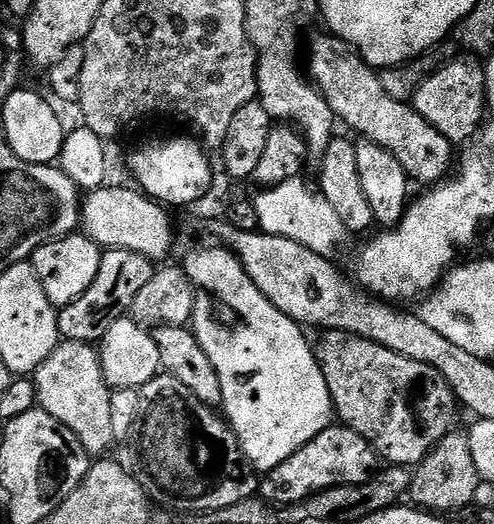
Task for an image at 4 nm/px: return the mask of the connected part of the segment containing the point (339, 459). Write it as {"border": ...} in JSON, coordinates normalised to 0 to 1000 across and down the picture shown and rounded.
{"border":[[[680,807],[672,817],[628,838],[619,853],[595,861],[587,876],[563,884],[563,891],[532,905],[522,918],[522,941],[540,956],[553,956],[557,964],[603,960],[668,929],[741,922],[741,914],[749,914],[755,903],[763,901],[761,880],[765,882],[765,866],[745,840],[702,811]]]}

